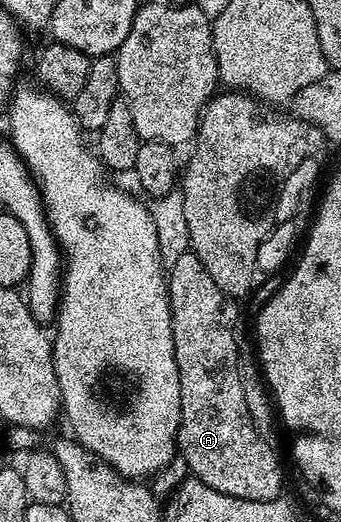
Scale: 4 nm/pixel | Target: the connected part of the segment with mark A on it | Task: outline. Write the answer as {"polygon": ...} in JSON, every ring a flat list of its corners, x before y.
{"polygon":[[190,252,178,257,177,262,169,267,167,297,171,299,173,352,181,384,178,453,187,461,188,471,194,477,225,496,254,502,276,501,283,490,283,462,279,459,275,426,271,423,273,406,252,343,251,346,247,343,247,330,235,307,236,299,217,286,206,266]]}

